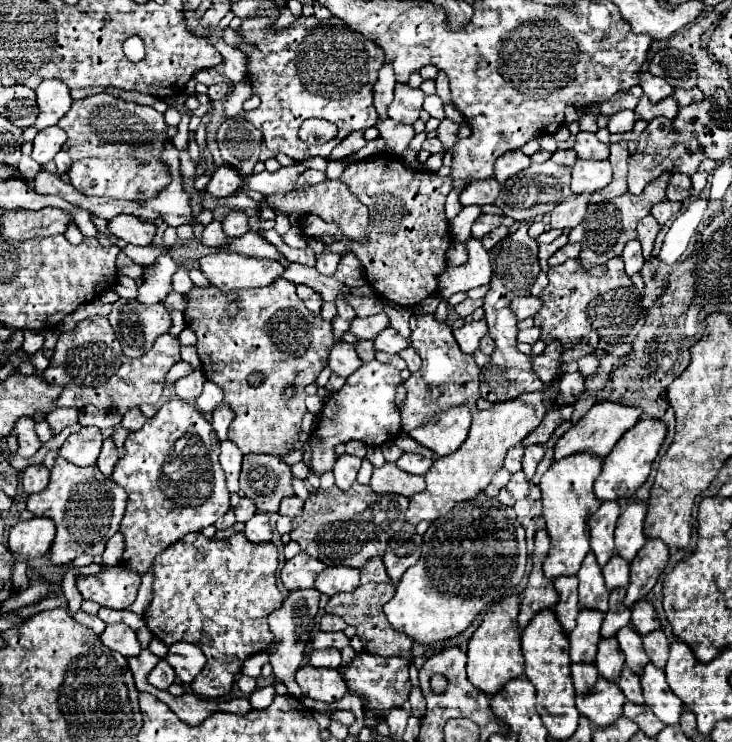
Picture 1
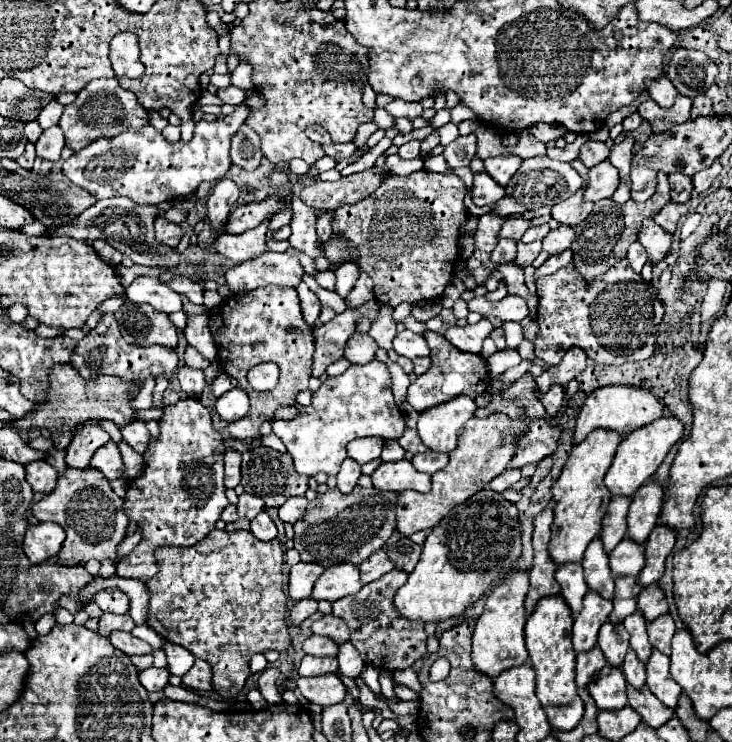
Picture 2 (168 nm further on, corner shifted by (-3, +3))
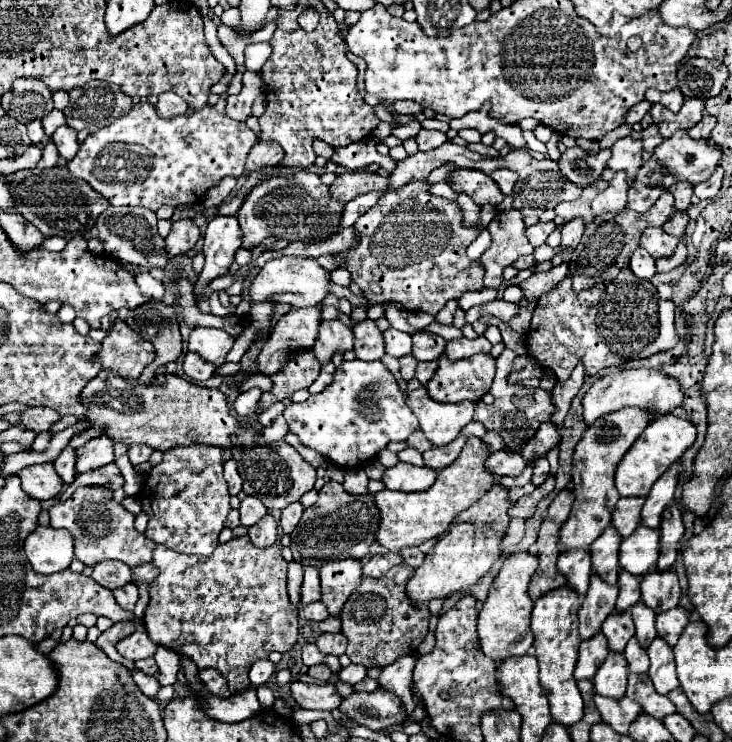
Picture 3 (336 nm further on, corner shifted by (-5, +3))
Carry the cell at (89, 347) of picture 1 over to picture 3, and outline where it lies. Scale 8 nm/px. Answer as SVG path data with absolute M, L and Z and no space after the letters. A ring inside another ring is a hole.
M115 321L115 327L103 339L97 359L103 369L113 369L123 379L135 381L151 359L155 359L155 349L123 321Z

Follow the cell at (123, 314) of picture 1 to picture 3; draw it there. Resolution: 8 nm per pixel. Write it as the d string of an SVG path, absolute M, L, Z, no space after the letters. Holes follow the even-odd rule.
M145 303L143 307L129 311L127 325L155 347L155 361L143 369L137 381L129 381L129 383L153 385L157 369L161 365L177 361L181 355L183 341L177 325L177 315L173 307L167 307L163 303Z

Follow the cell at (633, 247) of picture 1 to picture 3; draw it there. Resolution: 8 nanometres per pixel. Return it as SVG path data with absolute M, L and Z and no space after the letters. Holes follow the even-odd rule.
M639 247L639 249L633 253L629 267L631 267L631 271L633 271L639 279L651 279L651 277L657 273L657 269L655 269L655 259L653 259L643 247Z

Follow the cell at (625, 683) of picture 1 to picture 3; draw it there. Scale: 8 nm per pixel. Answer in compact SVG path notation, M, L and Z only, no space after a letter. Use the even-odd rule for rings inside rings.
M633 637L625 651L623 651L627 663L629 663L629 671L631 673L645 673L649 669L649 657L647 657L647 651L637 643L637 639Z

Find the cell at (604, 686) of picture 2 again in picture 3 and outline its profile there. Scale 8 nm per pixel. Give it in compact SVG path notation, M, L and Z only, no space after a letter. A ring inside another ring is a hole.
M609 653L593 677L595 693L611 699L625 697L627 687L627 659L623 653Z

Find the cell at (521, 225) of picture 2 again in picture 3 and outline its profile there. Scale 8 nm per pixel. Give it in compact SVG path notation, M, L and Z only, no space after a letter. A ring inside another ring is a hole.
M537 223L537 225L533 225L533 227L527 229L527 239L531 241L533 247L539 247L539 245L545 243L545 239L549 237L549 233L555 231L555 227L557 227L555 223Z

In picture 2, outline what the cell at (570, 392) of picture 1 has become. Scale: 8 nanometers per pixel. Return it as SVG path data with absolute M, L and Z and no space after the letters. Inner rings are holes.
M553 385L545 395L537 391L537 397L539 397L541 403L545 405L547 415L549 415L549 417L555 417L557 411L559 411L559 407L561 407L561 403L563 403L563 399L565 399L565 387Z

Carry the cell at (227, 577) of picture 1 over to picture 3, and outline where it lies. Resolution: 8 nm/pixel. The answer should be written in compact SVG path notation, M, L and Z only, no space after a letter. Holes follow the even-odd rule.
M245 535L217 545L207 559L157 545L153 565L159 567L159 577L149 585L149 607L145 611L145 629L151 641L193 659L199 669L217 669L229 681L231 693L251 687L247 673L255 661L267 659L271 651L287 653L297 643L297 609L287 595L287 563L281 557L281 545L257 549Z

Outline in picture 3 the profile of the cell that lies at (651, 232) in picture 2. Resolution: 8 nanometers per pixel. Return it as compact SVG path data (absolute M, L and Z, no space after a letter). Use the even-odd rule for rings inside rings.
M647 229L641 235L641 247L647 249L655 259L659 257L671 257L675 247L677 247L679 239L675 239L673 235L667 235L663 229Z

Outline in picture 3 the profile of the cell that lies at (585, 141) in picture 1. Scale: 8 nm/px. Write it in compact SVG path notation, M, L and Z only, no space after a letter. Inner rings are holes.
M573 147L561 153L561 159L557 163L559 163L561 173L571 183L575 183L577 187L587 187L601 179L601 173L609 157L611 157L609 149L601 149L599 153L589 153L581 147Z

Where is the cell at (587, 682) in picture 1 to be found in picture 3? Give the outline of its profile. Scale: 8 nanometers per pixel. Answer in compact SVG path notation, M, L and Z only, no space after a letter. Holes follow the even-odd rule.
M597 633L591 639L581 641L579 661L575 667L575 679L577 681L591 679L607 655L609 655L609 647L607 647L607 639L603 633Z

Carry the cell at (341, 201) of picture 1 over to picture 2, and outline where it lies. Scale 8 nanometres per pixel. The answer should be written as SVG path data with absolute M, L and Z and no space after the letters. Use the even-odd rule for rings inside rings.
M373 167L361 173L341 177L339 181L313 181L301 190L300 198L309 207L333 211L341 205L355 205L363 201L381 185L381 179L383 171Z

